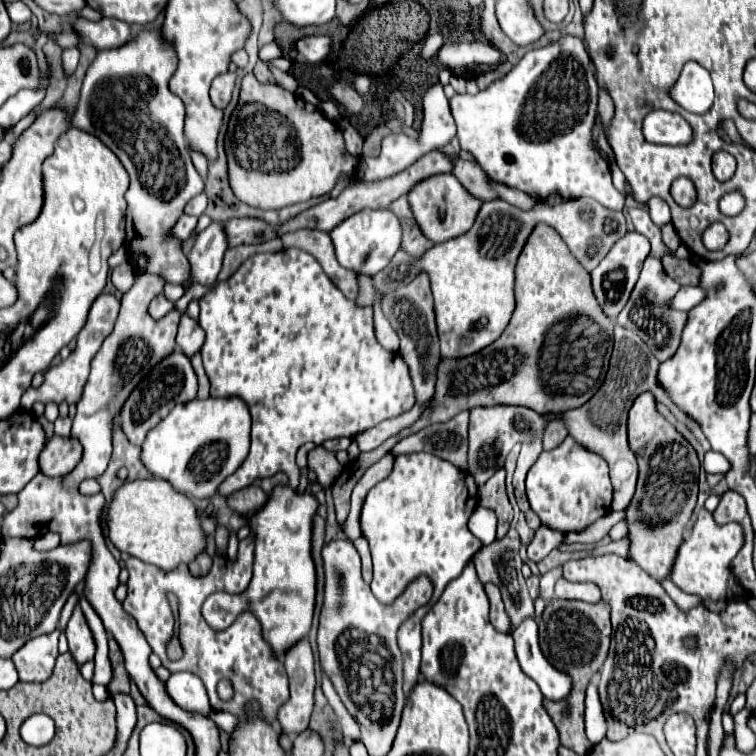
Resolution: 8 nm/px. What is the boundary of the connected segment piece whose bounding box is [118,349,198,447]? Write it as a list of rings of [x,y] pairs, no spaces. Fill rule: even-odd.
[[[174,349],[132,389],[126,403],[122,405],[118,421],[128,441],[136,447],[142,447],[142,441],[146,439],[148,431],[154,429],[174,409],[174,405],[196,399],[196,391],[198,391],[198,381],[190,365],[190,359],[184,353],[180,353],[180,349]]]

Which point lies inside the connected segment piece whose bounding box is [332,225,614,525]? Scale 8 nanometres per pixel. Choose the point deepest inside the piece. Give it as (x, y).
(551, 285)

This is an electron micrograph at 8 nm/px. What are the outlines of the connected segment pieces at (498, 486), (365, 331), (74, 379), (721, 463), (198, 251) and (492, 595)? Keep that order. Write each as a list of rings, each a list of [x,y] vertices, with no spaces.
[[[496,471],[490,483],[480,487],[480,503],[488,509],[492,509],[498,517],[498,537],[504,537],[504,533],[510,529],[512,521],[512,505],[508,503],[506,497],[506,487],[504,487],[504,473]]]
[[[282,249],[278,253],[258,253],[252,255],[250,259],[246,259],[242,263],[242,267],[226,281],[218,281],[214,285],[214,289],[204,295],[200,299],[200,325],[206,331],[206,341],[202,345],[202,359],[204,359],[204,369],[206,375],[212,383],[210,395],[212,397],[230,397],[230,395],[238,395],[242,397],[248,407],[250,407],[250,415],[252,415],[252,445],[250,445],[250,453],[248,457],[242,461],[242,465],[230,475],[226,477],[226,481],[222,481],[222,485],[218,487],[220,495],[230,495],[246,485],[252,485],[262,477],[270,477],[276,471],[284,471],[290,479],[292,487],[298,487],[298,471],[296,471],[296,451],[300,445],[304,445],[306,441],[312,443],[324,443],[326,439],[334,439],[334,437],[354,437],[356,433],[362,433],[370,427],[374,427],[378,423],[378,419],[392,419],[402,415],[404,411],[408,411],[408,403],[414,403],[414,385],[408,373],[408,365],[402,361],[400,353],[388,351],[384,349],[374,335],[374,325],[372,325],[372,307],[358,307],[354,301],[346,299],[340,289],[336,289],[332,285],[332,281],[326,277],[326,273],[322,271],[322,267],[318,265],[318,261],[302,251],[302,249]]]
[[[102,293],[96,297],[96,301],[92,303],[90,307],[90,313],[88,313],[88,319],[86,319],[86,325],[82,327],[80,335],[78,335],[78,343],[76,343],[76,349],[72,351],[72,355],[62,361],[60,365],[54,365],[50,367],[46,373],[44,373],[44,383],[40,387],[28,387],[22,395],[22,407],[24,409],[32,409],[32,405],[36,401],[42,401],[42,403],[48,403],[48,401],[68,401],[68,403],[74,403],[80,399],[80,393],[82,393],[82,387],[86,383],[86,377],[90,373],[90,363],[94,359],[94,355],[98,353],[100,345],[104,343],[104,339],[108,337],[110,329],[114,327],[114,321],[118,317],[118,309],[120,309],[120,301],[110,295],[110,293]]]
[[[708,451],[704,457],[704,469],[708,473],[726,473],[730,469],[730,463],[726,461],[724,455],[720,455],[716,451]]]
[[[212,223],[208,229],[204,229],[198,235],[194,247],[196,261],[192,261],[192,283],[202,285],[216,283],[226,249],[228,249],[228,237],[222,223]]]
[[[486,583],[484,589],[486,589],[486,595],[490,599],[490,623],[500,633],[510,633],[510,619],[508,619],[508,613],[504,609],[504,603],[502,603],[498,587],[494,583]]]

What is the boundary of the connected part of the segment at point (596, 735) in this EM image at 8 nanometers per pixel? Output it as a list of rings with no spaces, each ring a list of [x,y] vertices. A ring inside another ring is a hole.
[[[596,679],[590,681],[586,689],[586,737],[596,745],[606,737],[606,717],[604,709],[598,697],[598,685]]]

